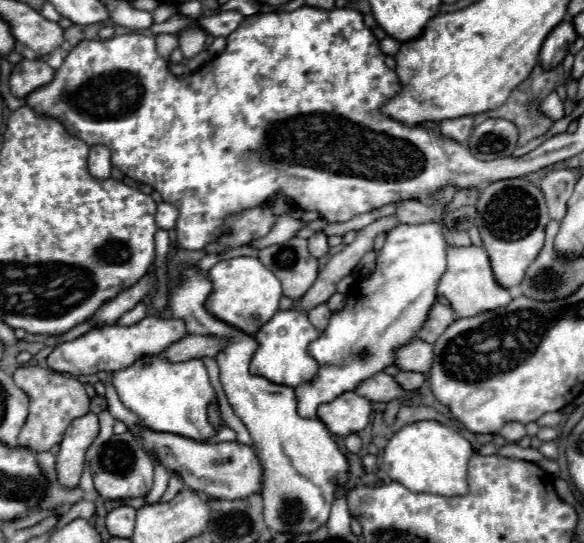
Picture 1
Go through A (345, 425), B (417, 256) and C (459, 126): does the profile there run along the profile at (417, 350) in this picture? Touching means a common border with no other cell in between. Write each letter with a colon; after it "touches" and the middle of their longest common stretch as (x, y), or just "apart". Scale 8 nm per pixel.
A: apart
B: touches (400, 346)
C: apart

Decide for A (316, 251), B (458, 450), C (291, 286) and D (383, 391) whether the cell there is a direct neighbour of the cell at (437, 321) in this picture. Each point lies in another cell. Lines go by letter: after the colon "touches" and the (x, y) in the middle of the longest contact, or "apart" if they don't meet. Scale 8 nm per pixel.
A: apart
B: apart
C: apart
D: apart

